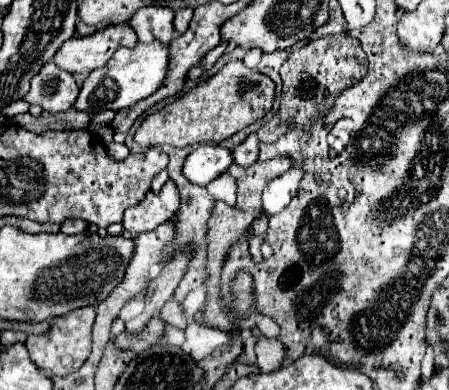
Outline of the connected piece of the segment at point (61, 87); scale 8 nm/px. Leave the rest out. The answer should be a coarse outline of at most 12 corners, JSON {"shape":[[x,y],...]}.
{"shape":[[49,62],[25,100],[47,112],[73,108],[81,88]]}

